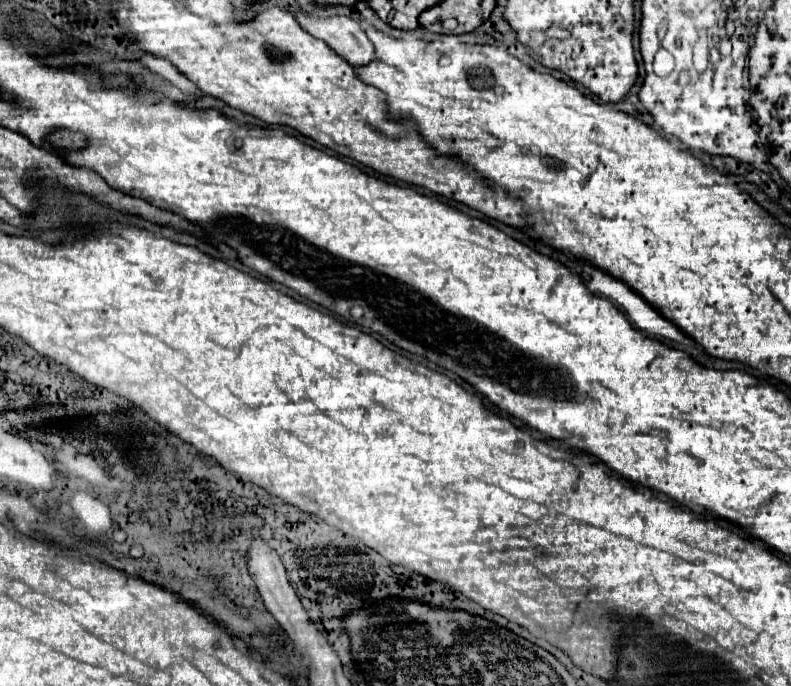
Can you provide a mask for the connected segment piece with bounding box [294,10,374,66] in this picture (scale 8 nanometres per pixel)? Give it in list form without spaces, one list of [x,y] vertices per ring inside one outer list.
[[[296,10],[296,22],[316,38],[322,38],[336,54],[340,54],[348,64],[368,64],[374,58],[374,46],[366,38],[364,30],[348,16],[312,16],[304,10]]]

